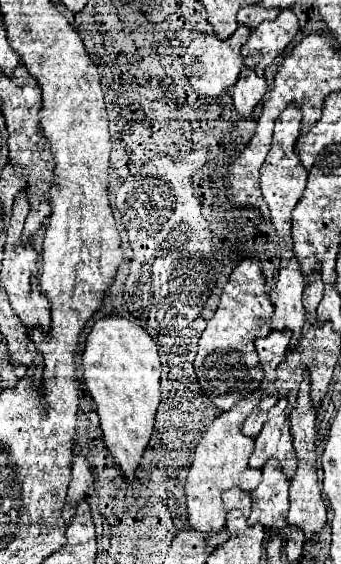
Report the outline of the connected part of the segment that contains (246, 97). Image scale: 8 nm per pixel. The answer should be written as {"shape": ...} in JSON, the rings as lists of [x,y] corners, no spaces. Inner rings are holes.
{"shape":[[[245,67],[231,89],[231,97],[237,113],[241,117],[249,117],[253,107],[263,99],[265,93],[267,93],[267,81],[259,77],[253,69]]]}

